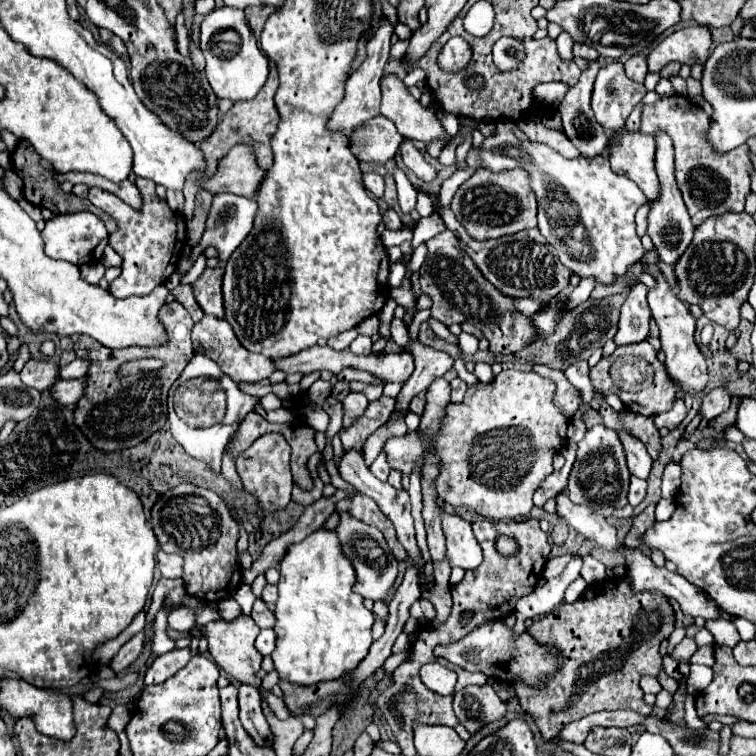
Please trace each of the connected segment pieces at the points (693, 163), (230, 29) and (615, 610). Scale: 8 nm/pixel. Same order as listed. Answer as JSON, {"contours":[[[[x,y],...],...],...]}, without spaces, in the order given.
{"contours":[[[[669,96],[669,98],[663,98],[655,104],[649,104],[649,106],[643,106],[643,112],[641,112],[641,130],[647,132],[647,134],[655,134],[657,130],[663,130],[671,136],[673,140],[673,146],[675,146],[675,178],[677,178],[677,186],[683,194],[683,200],[685,200],[685,206],[689,210],[689,216],[691,216],[691,222],[695,226],[699,226],[705,218],[709,216],[715,216],[715,214],[725,214],[725,212],[743,212],[743,206],[745,206],[745,196],[749,194],[749,184],[751,184],[751,176],[749,172],[753,170],[753,162],[749,158],[751,150],[747,144],[731,150],[729,154],[725,156],[719,156],[717,152],[711,150],[711,146],[703,140],[703,132],[709,128],[709,116],[699,110],[687,96]]],[[[217,8],[205,16],[201,26],[201,50],[205,54],[205,76],[219,98],[251,100],[267,80],[269,60],[259,50],[259,44],[247,26],[245,14],[239,8]]],[[[625,578],[589,584],[575,604],[561,604],[559,610],[549,612],[527,628],[537,644],[559,650],[563,668],[559,668],[543,688],[531,688],[523,684],[523,680],[517,680],[513,688],[521,708],[535,720],[543,740],[555,738],[565,724],[601,710],[633,710],[647,716],[651,706],[643,702],[639,680],[661,672],[657,648],[673,628],[675,614],[663,594],[633,594]]]]}

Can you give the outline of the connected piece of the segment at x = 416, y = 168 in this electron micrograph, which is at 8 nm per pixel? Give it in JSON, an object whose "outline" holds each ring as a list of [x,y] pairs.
{"outline":[[[409,142],[401,144],[401,156],[405,166],[421,180],[421,182],[431,182],[437,178],[437,170],[433,170],[433,166],[425,160],[425,156]]]}

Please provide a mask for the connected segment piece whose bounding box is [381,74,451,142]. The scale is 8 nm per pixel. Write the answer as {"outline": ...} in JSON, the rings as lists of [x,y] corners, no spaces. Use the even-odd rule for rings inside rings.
{"outline":[[[383,74],[381,94],[381,114],[393,120],[401,136],[423,142],[431,142],[435,138],[445,138],[445,142],[451,140],[437,116],[411,96],[407,86],[395,74]]]}

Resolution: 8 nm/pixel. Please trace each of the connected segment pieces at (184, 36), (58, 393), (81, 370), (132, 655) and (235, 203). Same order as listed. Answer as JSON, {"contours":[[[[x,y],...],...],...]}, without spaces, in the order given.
{"contours":[[[[181,12],[181,14],[179,14],[179,16],[177,16],[176,18],[175,29],[176,29],[178,51],[182,55],[189,57],[191,54],[189,48],[189,36],[188,36],[188,30],[187,28],[185,28],[185,24],[183,24],[183,12]]],[[[87,378],[81,380],[59,380],[53,386],[53,398],[59,404],[77,404],[79,396],[83,396],[83,388],[87,386]]],[[[73,360],[69,366],[61,368],[61,378],[81,378],[87,372],[87,360]]],[[[143,632],[135,634],[127,644],[121,646],[121,650],[119,650],[119,652],[113,656],[113,660],[109,662],[111,670],[113,670],[115,674],[123,672],[123,670],[141,654],[141,650],[143,650]]],[[[215,194],[207,218],[207,232],[203,234],[197,250],[215,246],[219,250],[219,258],[227,260],[251,232],[255,212],[255,200],[247,200],[235,194]]]]}

